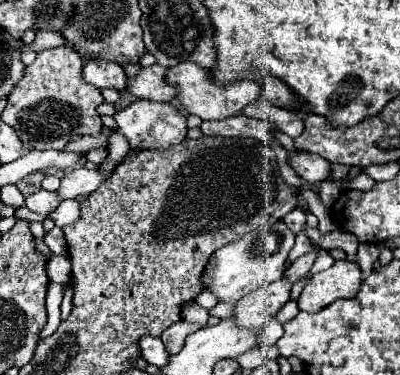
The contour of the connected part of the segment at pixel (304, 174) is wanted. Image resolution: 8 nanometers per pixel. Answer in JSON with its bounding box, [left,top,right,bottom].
[287,152,331,184]

